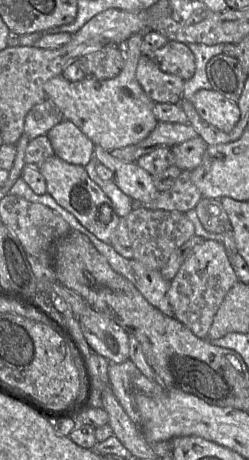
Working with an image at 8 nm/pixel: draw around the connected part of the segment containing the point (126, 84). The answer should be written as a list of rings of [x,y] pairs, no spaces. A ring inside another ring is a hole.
[[[143,34],[133,35],[125,42],[124,67],[115,78],[97,80],[85,77],[81,81],[70,82],[59,75],[44,84],[46,99],[64,119],[73,122],[95,145],[107,151],[141,142],[158,124],[153,113],[154,102],[136,79],[142,43]]]

